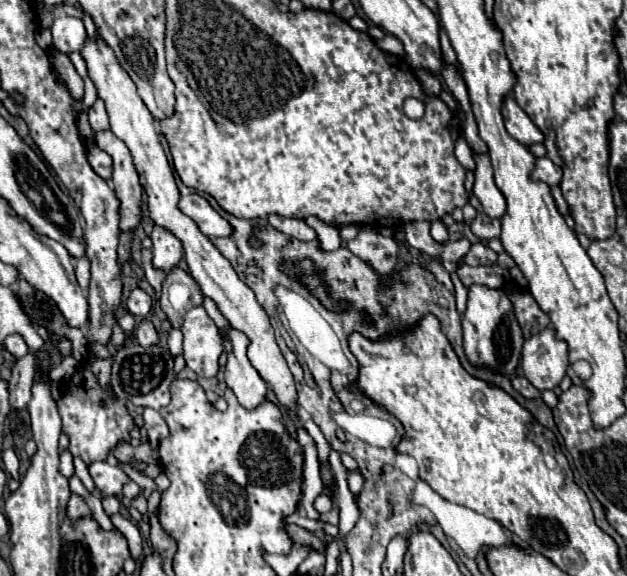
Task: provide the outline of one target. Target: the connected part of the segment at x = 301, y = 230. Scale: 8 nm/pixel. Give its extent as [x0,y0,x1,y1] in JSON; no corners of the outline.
[268,215,316,241]

